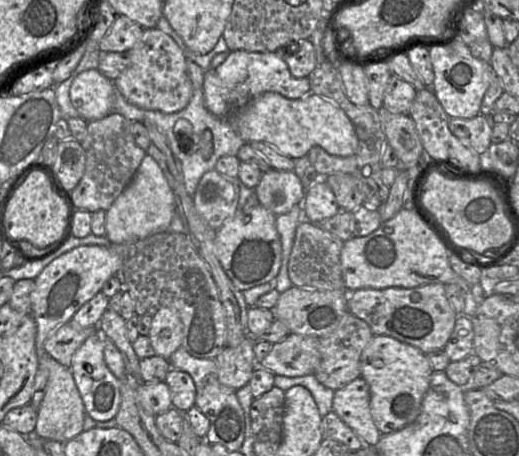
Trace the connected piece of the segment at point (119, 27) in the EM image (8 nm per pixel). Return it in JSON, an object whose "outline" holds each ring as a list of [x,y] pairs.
{"outline":[[[117,16],[107,34],[99,41],[101,52],[129,51],[141,37],[144,28],[127,16]]]}

